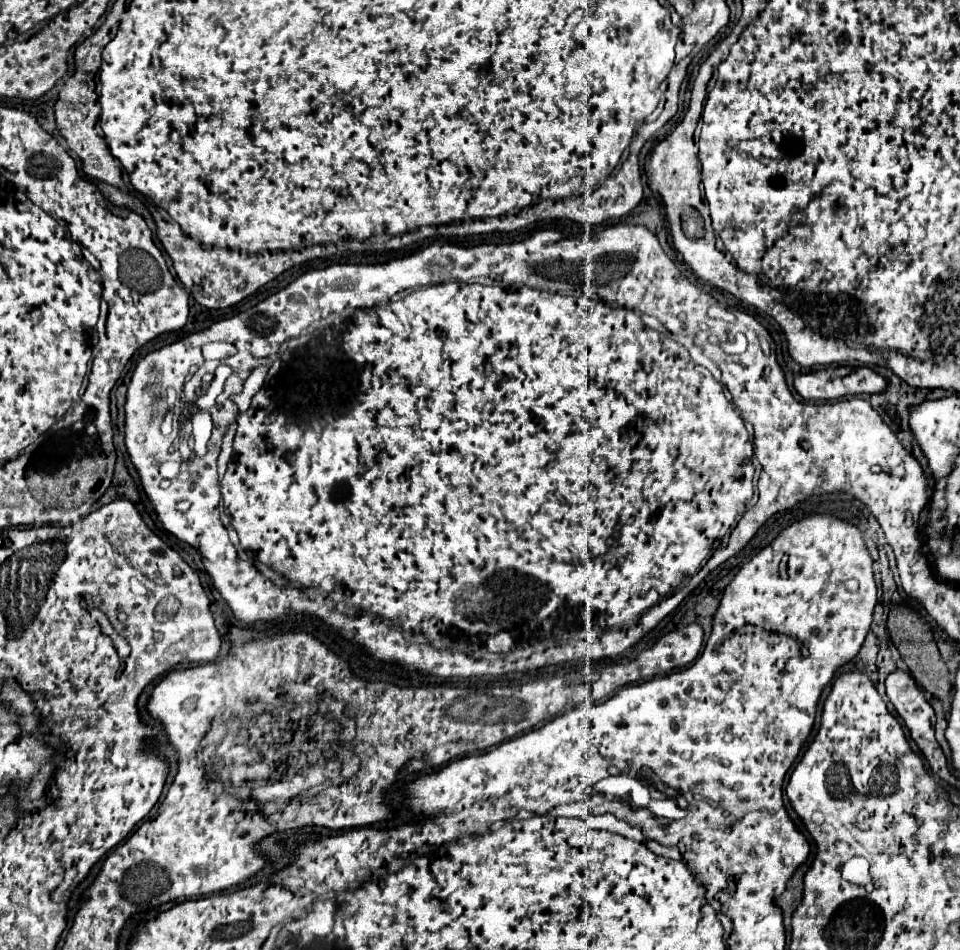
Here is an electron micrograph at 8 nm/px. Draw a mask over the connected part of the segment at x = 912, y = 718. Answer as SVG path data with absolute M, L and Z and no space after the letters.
M895 670L887 676L885 680L885 688L887 688L887 698L889 702L895 706L897 714L905 720L905 726L911 732L911 738L915 740L915 744L919 746L919 750L923 752L923 756L927 758L931 770L939 770L939 758L943 756L937 740L935 740L935 712L931 708L931 704L927 702L923 690L915 684L915 680L911 678L909 672L905 670Z

